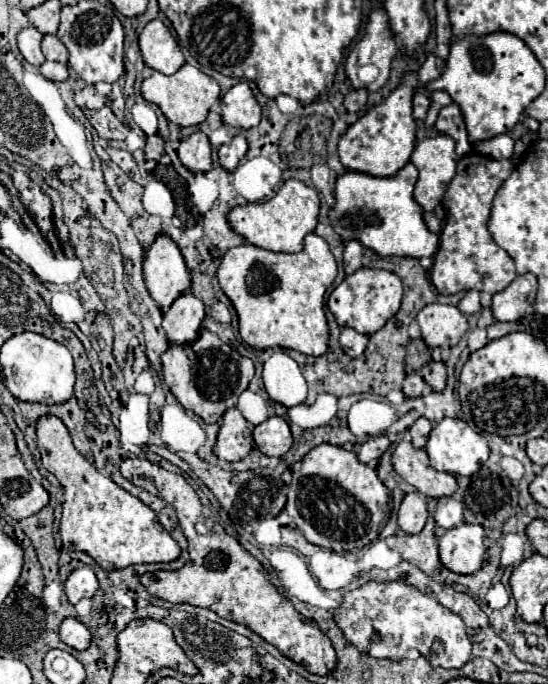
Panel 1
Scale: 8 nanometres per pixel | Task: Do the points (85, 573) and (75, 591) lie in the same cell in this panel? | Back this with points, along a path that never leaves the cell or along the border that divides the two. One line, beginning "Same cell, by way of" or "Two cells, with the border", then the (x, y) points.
Same cell, by way of (71, 589)

